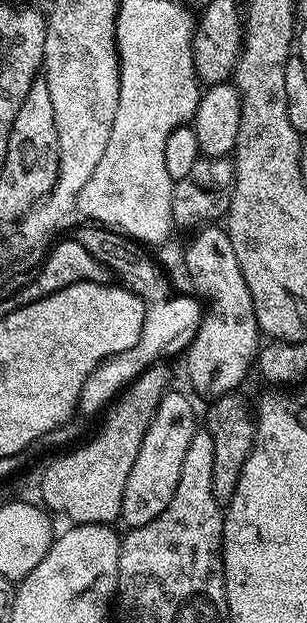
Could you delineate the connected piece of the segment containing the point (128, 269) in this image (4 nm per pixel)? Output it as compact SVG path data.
M111 230L108 235L106 259L103 264L115 273L125 289L144 299L142 335L134 347L109 357L86 379L77 401L77 408L81 414L94 415L98 412L98 415L103 412L142 371L157 364L163 358L163 354L187 350L200 329L203 312L175 311L170 304L170 283L163 269L149 253L151 252L145 246L118 231Z

